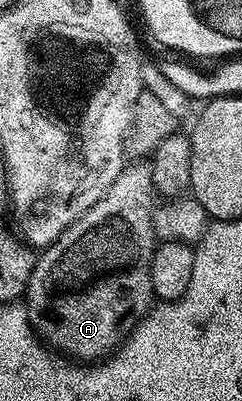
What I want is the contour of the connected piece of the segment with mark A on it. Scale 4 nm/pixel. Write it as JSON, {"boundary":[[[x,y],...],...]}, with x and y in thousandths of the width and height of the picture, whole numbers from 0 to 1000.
{"boundary":[[[603,399],[512,409],[442,484],[351,534],[368,559],[463,561],[475,571],[339,571],[339,559],[314,556],[157,633],[112,708],[103,768],[128,820],[182,860],[310,905],[405,905],[455,893],[624,778],[645,748],[624,648],[649,618],[624,499],[645,491],[620,409]]]}

